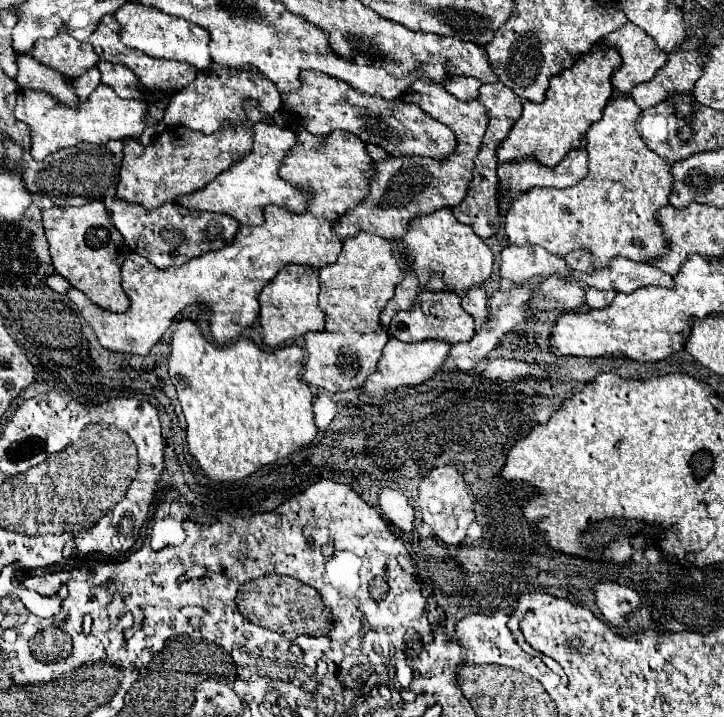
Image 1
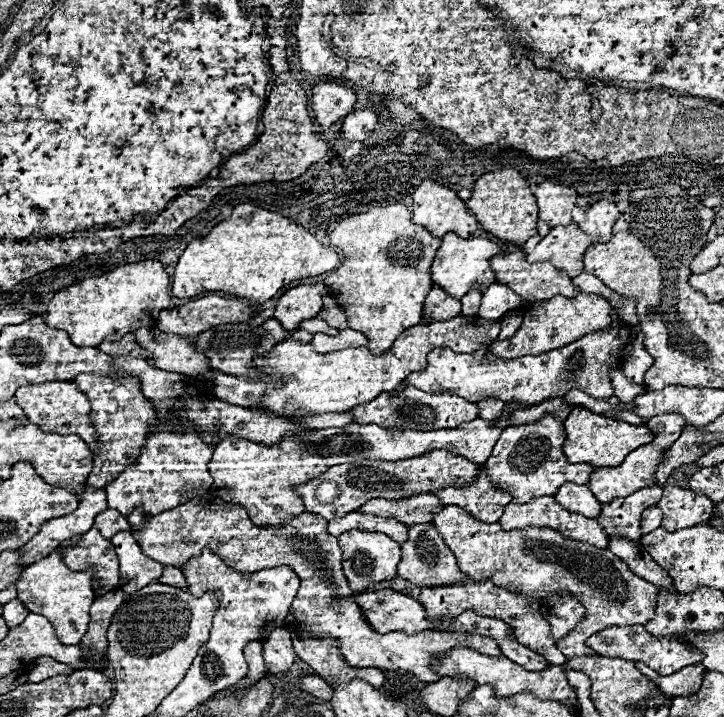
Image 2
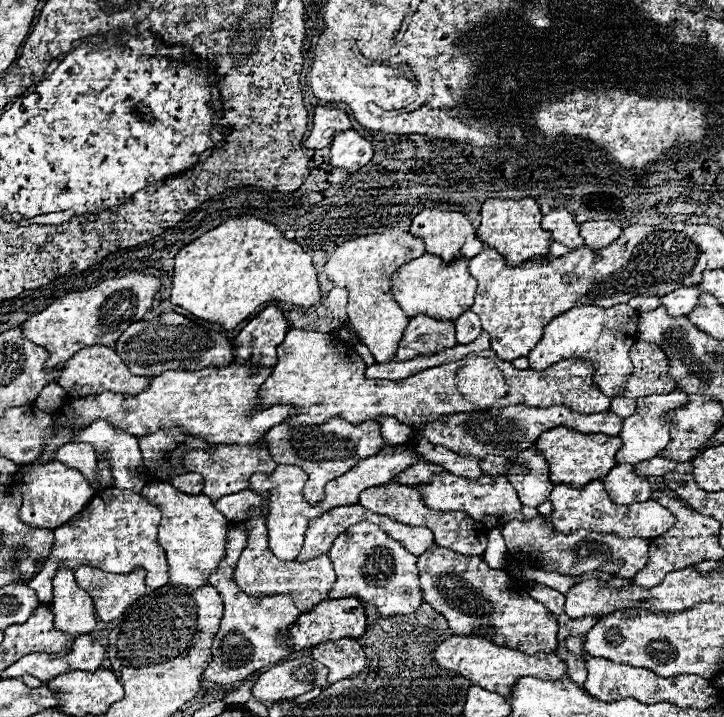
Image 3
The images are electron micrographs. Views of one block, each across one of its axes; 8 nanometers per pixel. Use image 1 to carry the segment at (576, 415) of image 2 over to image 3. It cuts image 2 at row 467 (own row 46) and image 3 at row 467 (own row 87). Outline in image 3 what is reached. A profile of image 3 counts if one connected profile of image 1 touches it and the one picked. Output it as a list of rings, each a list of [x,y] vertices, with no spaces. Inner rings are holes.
[[[556,426],[546,430],[538,442],[538,450],[546,454],[546,462],[550,466],[550,476],[554,484],[572,484],[584,486],[584,482],[604,478],[612,466],[616,464],[616,452],[622,446],[620,436],[604,436],[604,434],[580,434],[566,426]]]

